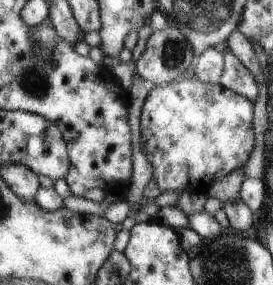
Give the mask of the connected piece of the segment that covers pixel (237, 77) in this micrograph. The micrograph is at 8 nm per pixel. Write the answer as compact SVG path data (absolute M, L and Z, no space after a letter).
M223 46L224 67L219 77L218 84L223 88L231 89L239 96L245 97L251 103L257 98L257 82L253 74L249 76L249 70Z

